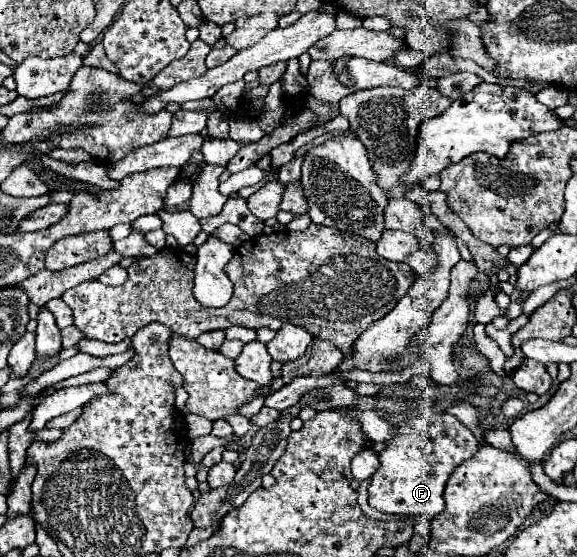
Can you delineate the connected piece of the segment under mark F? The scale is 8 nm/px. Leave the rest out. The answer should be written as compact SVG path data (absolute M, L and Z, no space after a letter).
M428 411L428 413L418 413L410 419L406 419L404 423L400 423L396 427L396 435L392 439L388 439L386 447L378 453L380 465L378 465L376 473L372 475L372 483L368 487L370 507L380 513L392 513L392 515L408 513L408 515L420 515L424 519L432 519L444 507L442 491L444 491L444 485L446 485L452 469L456 465L460 465L462 461L470 459L478 451L478 447L480 445L474 439L472 431L454 415Z

